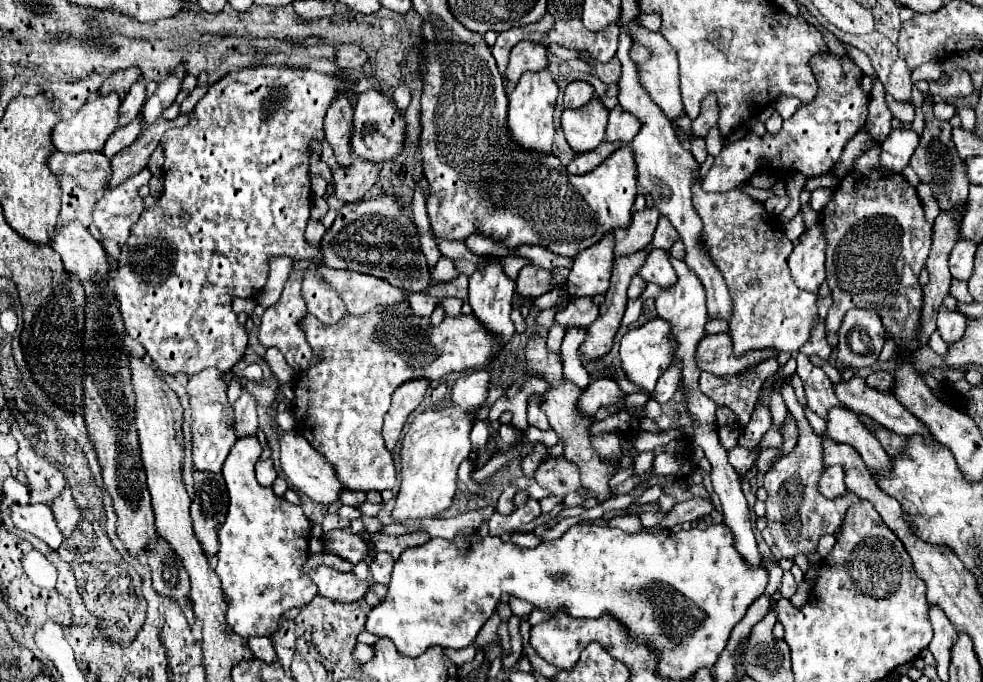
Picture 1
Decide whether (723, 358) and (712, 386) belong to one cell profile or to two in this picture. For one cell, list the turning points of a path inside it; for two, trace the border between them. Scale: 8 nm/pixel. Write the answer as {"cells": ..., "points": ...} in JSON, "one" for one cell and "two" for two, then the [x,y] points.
{"cells":"two","points":[[701,372],[713,373],[717,376],[736,376],[747,371]]}

